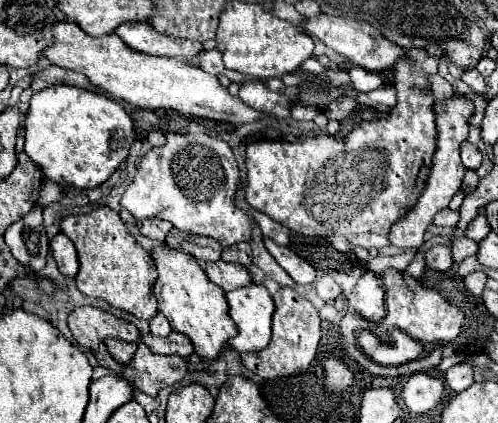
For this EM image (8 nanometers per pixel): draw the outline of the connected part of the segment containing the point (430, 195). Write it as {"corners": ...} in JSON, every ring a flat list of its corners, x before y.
{"corners":[[454,96,452,100,448,100,446,104,436,104,436,128,438,128,438,146,436,146,436,154,434,154,434,162,432,162,432,170,430,170,430,176,426,180,426,186,424,186,424,192,422,196,418,198,418,202,414,204,414,208,404,216,400,218,392,228,390,228,390,234,388,234,388,240,392,246,398,246,398,248,404,248,404,250,418,250,422,244,424,244,424,232,432,220,432,216,444,208,448,208,450,200,460,192,462,188,462,178,464,178,464,172,466,168,462,166,460,162,460,154,458,154,458,148,460,144,466,140,468,136,468,118,472,116,472,102,460,98,460,96]]}

